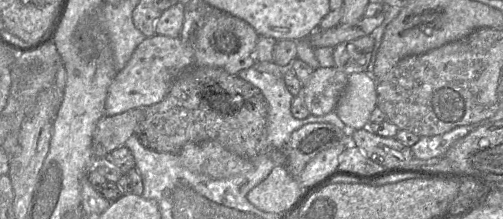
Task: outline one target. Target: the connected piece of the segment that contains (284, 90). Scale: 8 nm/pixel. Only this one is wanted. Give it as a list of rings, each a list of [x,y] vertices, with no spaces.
[[[255,67],[241,70],[238,76],[260,89],[265,96],[269,106],[267,141],[275,149],[283,152],[291,134],[309,123],[329,123],[347,130],[335,111],[321,116],[309,115],[305,119],[293,117],[291,104],[294,96],[289,92],[283,77],[261,73]]]

